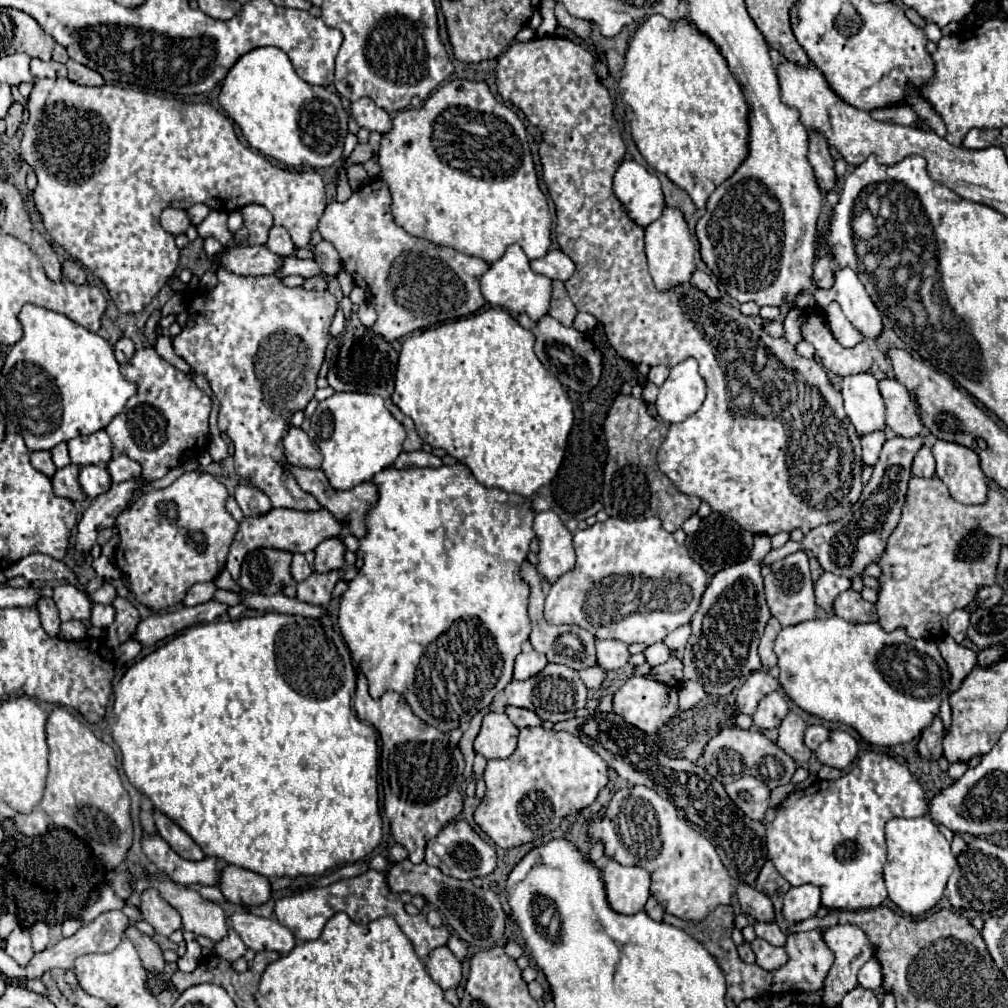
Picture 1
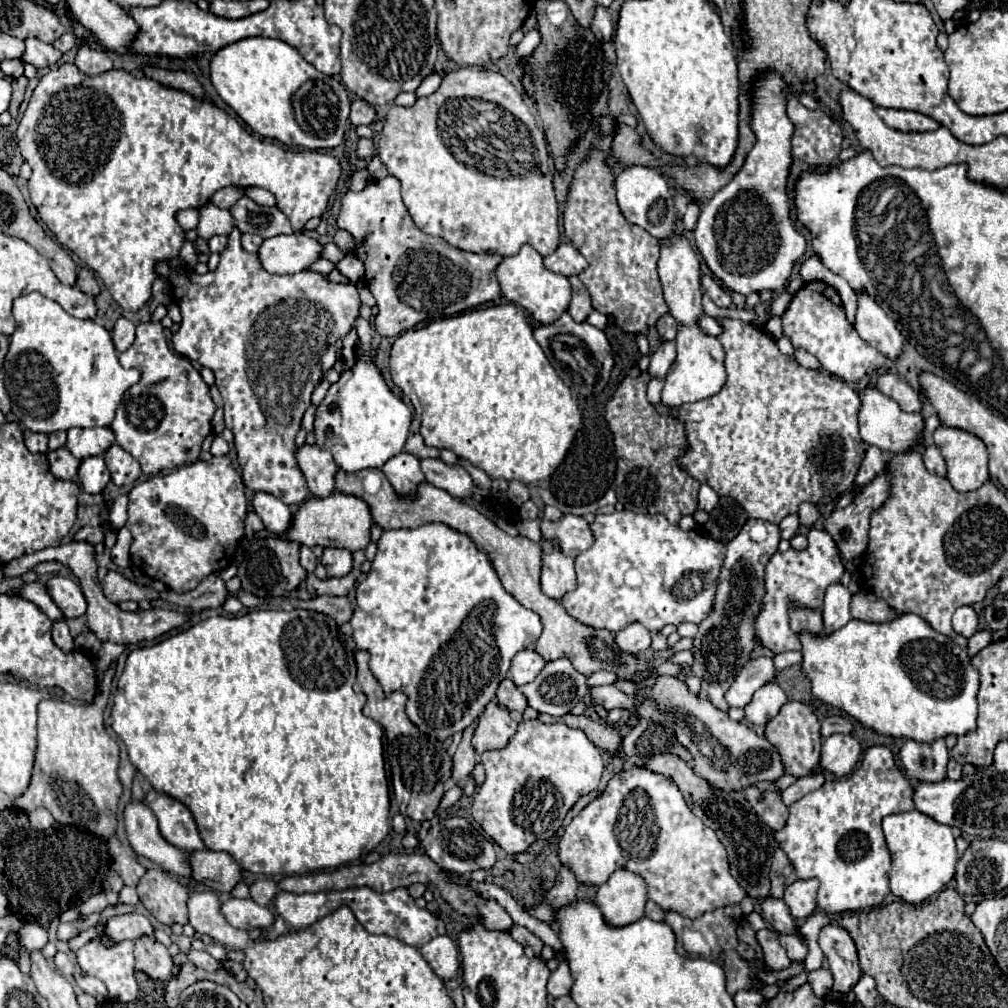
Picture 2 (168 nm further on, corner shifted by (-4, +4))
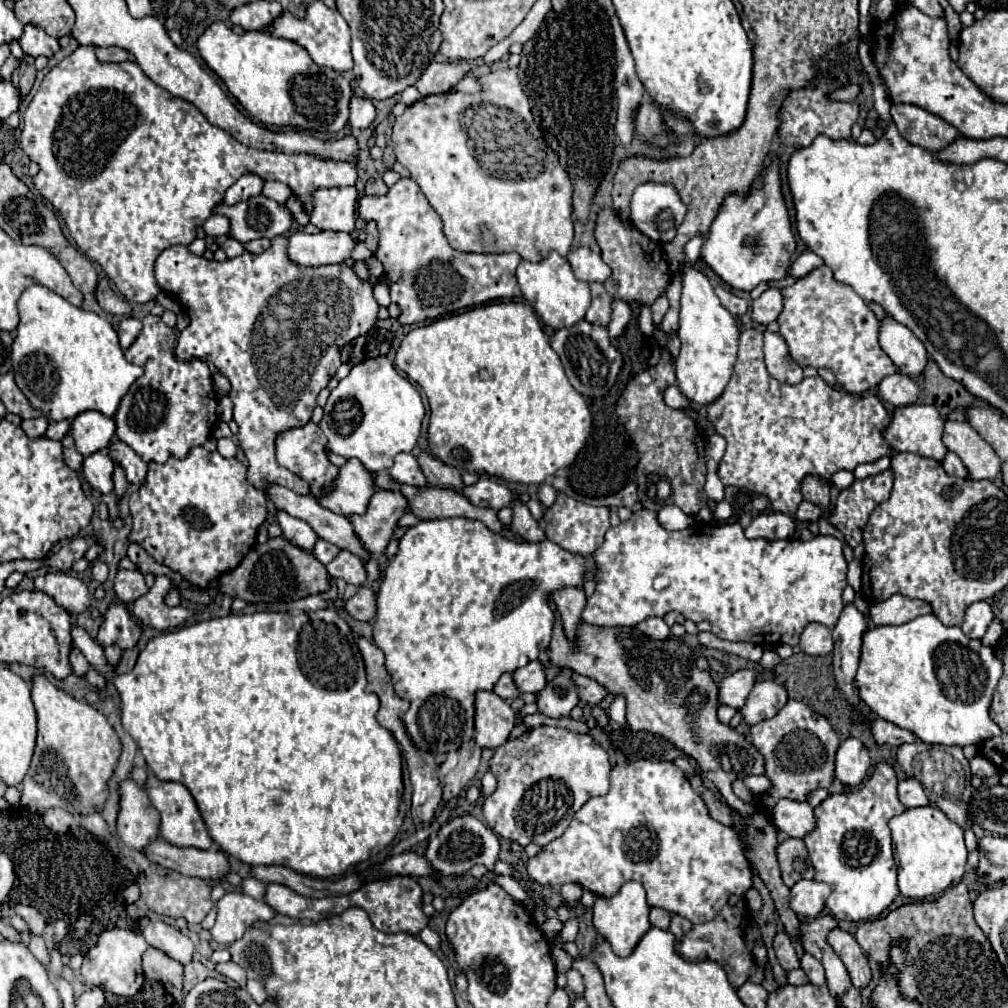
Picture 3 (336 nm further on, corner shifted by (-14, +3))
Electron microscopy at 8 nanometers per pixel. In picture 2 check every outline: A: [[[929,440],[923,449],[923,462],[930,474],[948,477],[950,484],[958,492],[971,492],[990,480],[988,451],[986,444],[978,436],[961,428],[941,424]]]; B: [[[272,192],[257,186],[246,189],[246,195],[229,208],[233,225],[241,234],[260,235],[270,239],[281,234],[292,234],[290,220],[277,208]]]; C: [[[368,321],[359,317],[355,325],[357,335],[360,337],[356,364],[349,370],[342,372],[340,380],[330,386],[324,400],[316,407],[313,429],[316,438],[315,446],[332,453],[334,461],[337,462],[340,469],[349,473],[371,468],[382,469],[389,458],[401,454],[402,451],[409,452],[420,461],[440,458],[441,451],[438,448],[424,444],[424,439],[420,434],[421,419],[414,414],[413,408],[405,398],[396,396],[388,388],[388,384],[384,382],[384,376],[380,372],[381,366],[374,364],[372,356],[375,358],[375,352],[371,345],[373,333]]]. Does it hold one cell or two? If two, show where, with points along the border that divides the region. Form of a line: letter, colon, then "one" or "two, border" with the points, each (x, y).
A: two, border (930, 442), (937, 447), (943, 457), (947, 476)
B: two, border (246, 195), (262, 205), (274, 206)
C: two, border (414, 414), (410, 420), (407, 438), (403, 445), (404, 450)

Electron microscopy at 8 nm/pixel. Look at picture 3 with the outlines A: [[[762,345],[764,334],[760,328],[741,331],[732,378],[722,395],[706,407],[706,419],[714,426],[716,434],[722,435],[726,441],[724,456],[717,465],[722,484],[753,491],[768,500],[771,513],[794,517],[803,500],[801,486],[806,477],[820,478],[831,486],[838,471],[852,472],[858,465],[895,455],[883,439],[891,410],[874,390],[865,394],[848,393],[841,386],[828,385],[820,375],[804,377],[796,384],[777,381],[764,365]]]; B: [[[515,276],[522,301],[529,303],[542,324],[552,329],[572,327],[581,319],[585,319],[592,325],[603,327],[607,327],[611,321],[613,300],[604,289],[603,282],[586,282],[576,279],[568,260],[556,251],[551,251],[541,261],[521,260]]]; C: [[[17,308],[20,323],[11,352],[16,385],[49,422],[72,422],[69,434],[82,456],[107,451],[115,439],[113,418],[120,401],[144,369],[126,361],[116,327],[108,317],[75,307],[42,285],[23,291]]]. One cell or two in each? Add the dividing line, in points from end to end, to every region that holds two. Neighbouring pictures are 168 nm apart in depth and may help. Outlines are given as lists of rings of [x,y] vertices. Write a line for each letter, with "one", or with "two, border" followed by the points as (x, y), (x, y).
A: one
B: two, border (589, 282), (590, 303), (585, 313), (585, 318)
C: two, border (112, 418), (95, 409), (90, 409), (80, 412), (71, 421)

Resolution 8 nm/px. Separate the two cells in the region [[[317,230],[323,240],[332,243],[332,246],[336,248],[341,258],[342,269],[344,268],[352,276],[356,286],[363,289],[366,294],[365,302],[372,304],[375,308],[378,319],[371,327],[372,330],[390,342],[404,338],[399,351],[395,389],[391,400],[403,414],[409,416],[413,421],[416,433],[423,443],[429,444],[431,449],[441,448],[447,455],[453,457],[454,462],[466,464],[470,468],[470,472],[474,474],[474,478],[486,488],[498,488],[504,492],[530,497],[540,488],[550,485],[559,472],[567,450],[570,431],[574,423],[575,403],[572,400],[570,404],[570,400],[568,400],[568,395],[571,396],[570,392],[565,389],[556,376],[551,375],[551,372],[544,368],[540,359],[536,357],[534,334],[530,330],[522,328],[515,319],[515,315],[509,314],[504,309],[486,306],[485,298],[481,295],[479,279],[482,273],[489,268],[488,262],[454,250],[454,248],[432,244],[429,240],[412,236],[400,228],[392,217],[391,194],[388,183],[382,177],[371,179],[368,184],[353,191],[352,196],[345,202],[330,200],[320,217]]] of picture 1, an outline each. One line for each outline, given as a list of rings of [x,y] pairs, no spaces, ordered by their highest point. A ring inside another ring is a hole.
[[[382,177],[371,179],[368,184],[353,191],[345,202],[330,200],[320,217],[317,230],[323,240],[336,248],[342,269],[352,276],[356,286],[363,289],[366,294],[365,302],[375,308],[378,319],[371,327],[372,330],[390,342],[423,329],[468,317],[486,308],[479,279],[489,268],[488,262],[454,248],[432,244],[429,240],[412,236],[400,228],[392,217],[391,194],[388,183]]]
[[[489,306],[472,313],[468,317],[449,321],[449,323],[442,323],[436,327],[430,327],[429,329],[412,333],[412,335],[407,335],[399,351],[395,389],[391,396],[392,403],[403,414],[410,417],[414,423],[416,433],[423,440],[423,443],[429,444],[431,449],[441,448],[447,455],[453,457],[454,462],[466,464],[470,468],[470,472],[474,474],[474,478],[482,486],[486,486],[486,488],[498,488],[504,490],[504,492],[530,497],[537,493],[540,488],[550,485],[554,477],[557,476],[567,450],[569,435],[575,416],[575,403],[572,400],[570,404],[570,400],[568,400],[568,395],[571,396],[570,392],[565,389],[556,376],[551,375],[551,372],[548,372],[544,368],[540,359],[536,357],[535,343],[534,334],[530,330],[522,328],[515,319],[515,315],[509,314],[504,309]]]

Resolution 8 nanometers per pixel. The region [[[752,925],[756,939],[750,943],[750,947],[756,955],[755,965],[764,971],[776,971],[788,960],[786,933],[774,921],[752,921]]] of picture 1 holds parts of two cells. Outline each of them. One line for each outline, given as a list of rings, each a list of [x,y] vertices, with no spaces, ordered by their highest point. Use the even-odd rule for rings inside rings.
[[[752,921],[754,932],[756,937],[767,940],[774,946],[785,947],[787,941],[787,935],[779,928],[774,921]]]
[[[756,937],[750,943],[754,955],[756,955],[755,965],[763,968],[764,971],[776,971],[783,964],[786,964],[788,955],[786,955],[785,947],[774,946],[767,940]]]

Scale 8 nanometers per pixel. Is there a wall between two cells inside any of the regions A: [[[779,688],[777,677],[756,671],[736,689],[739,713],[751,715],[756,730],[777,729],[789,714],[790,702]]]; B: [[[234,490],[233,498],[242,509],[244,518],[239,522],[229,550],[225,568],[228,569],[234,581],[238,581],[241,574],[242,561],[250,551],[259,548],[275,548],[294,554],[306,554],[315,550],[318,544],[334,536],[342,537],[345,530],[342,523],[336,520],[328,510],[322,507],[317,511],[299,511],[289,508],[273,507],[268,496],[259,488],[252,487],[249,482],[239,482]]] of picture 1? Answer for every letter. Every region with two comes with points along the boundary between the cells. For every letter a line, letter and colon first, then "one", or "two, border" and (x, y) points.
A: two, border (777, 690), (768, 693), (757, 704), (753, 715)
B: two, border (272, 506), (267, 511), (258, 515), (245, 516)

